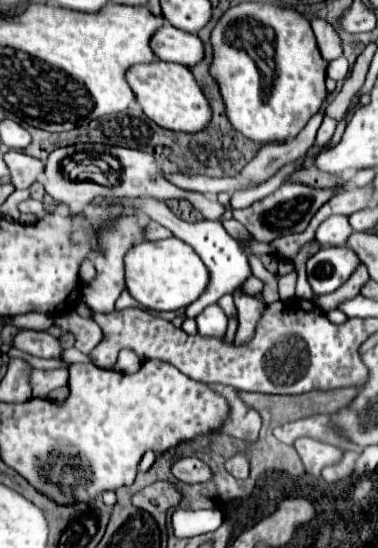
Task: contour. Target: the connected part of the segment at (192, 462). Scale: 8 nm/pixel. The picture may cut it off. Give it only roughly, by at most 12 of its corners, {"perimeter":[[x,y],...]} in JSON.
{"perimeter":[[192,457],[176,461],[172,473],[184,483],[206,483],[212,469]]}

